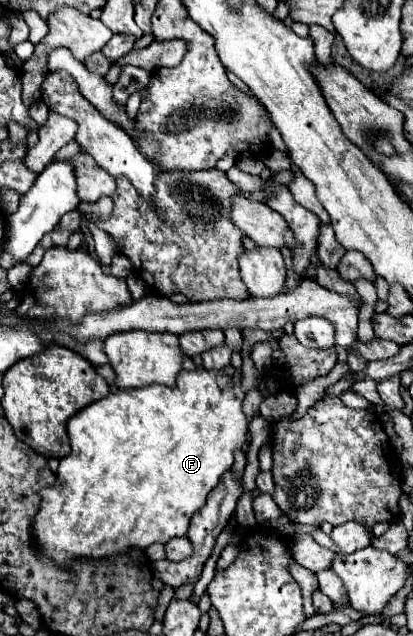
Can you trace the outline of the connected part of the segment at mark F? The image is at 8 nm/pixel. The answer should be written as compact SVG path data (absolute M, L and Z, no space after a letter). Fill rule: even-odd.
M231 364L225 370L207 370L205 366L197 366L195 370L181 370L177 374L175 388L171 386L159 386L151 384L145 388L133 388L133 390L117 390L107 394L105 398L97 400L95 404L85 406L67 422L67 434L71 442L71 454L61 458L59 470L57 470L57 482L51 488L45 488L41 492L41 508L39 514L35 514L33 520L33 540L47 556L51 556L57 564L69 566L75 558L107 558L117 552L127 552L131 546L147 548L155 542L167 544L175 536L185 536L189 530L189 520L195 512L199 512L207 500L207 494L219 484L221 476L231 470L233 456L237 450L243 448L243 444L249 440L249 420L243 410L243 370L233 368Z

